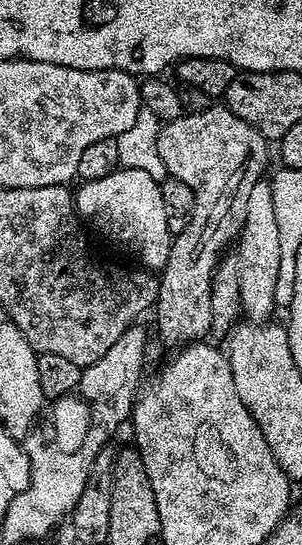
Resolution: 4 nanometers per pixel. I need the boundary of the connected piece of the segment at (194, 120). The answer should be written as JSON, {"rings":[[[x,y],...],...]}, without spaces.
{"rings":[[[211,103],[208,110],[186,112],[180,118],[163,123],[158,135],[160,158],[164,158],[167,173],[173,179],[184,182],[194,195],[192,218],[183,232],[173,237],[168,262],[160,270],[156,313],[158,312],[158,332],[166,344],[185,346],[203,339],[210,332],[212,322],[212,274],[218,269],[226,248],[235,243],[244,226],[244,214],[248,206],[248,194],[252,186],[263,179],[266,173],[266,147],[268,141],[244,118],[236,118],[232,110],[221,103]]]}

